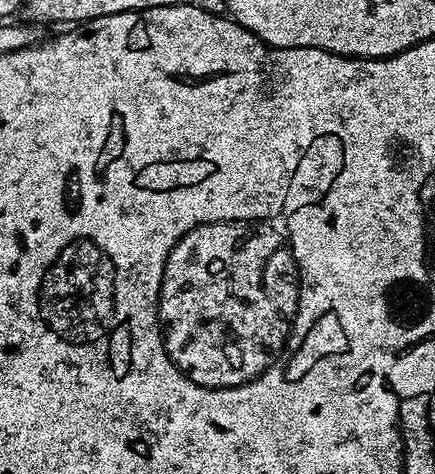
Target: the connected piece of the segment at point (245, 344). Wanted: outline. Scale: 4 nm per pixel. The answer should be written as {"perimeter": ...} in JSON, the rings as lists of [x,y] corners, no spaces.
{"perimeter":[[[260,228],[253,236],[252,233],[245,235],[244,239],[240,241],[239,248],[232,253],[232,257],[223,266],[217,267],[207,280],[193,284],[191,288],[183,288],[176,296],[167,297],[166,303],[162,308],[162,316],[166,321],[162,328],[164,348],[168,351],[169,358],[178,366],[178,370],[182,370],[182,374],[186,374],[186,378],[190,378],[190,382],[194,382],[198,386],[203,388],[233,388],[239,384],[245,384],[259,378],[279,357],[276,355],[280,351],[281,353],[285,351],[288,343],[288,334],[292,331],[292,319],[296,317],[296,307],[299,301],[300,271],[296,269],[296,259],[292,253],[292,248],[288,245],[287,235],[281,229],[279,232],[276,228]]]}

